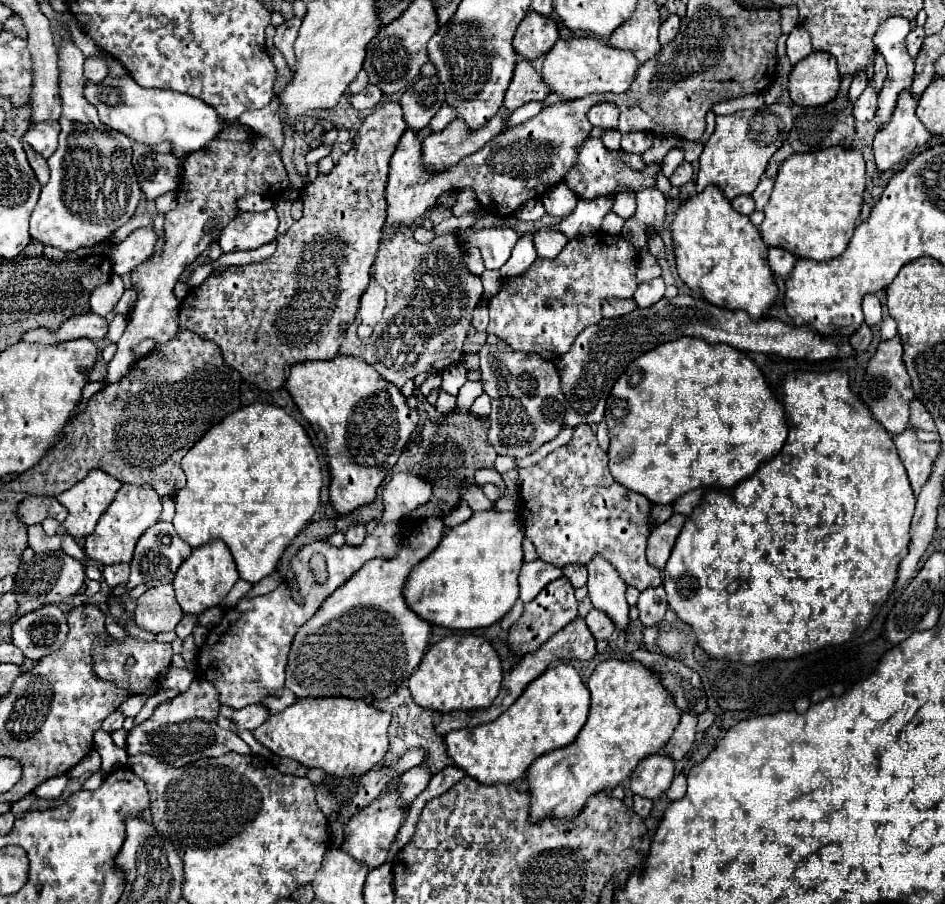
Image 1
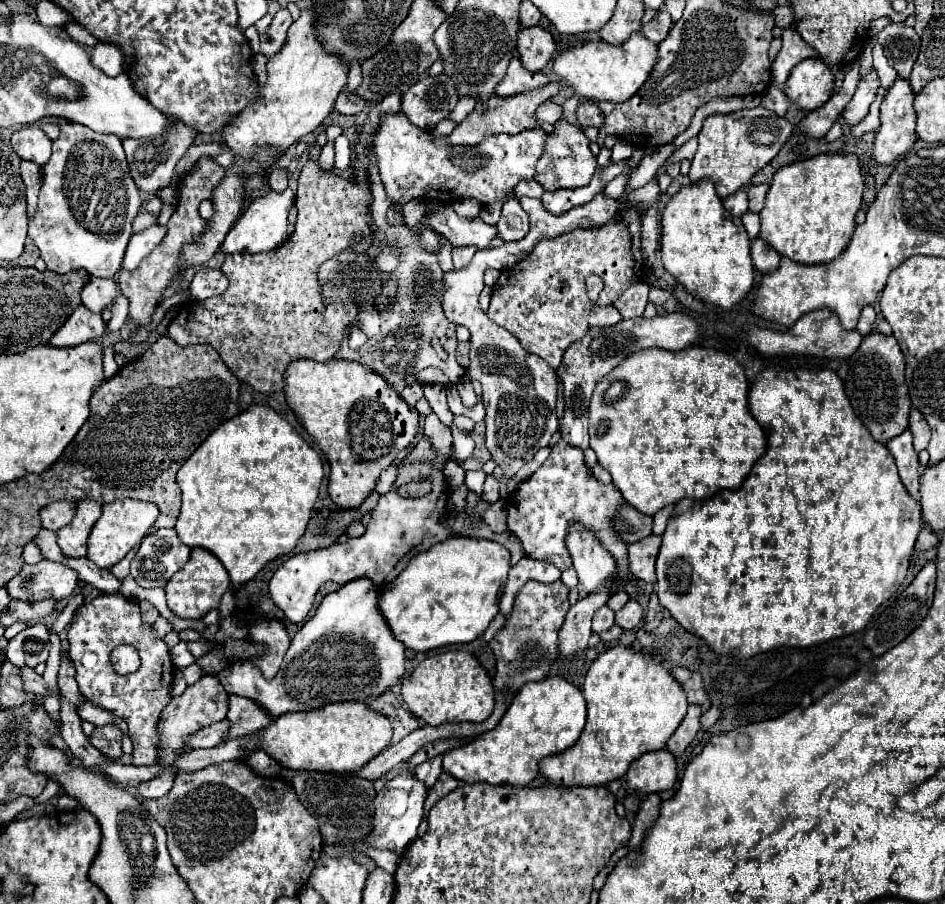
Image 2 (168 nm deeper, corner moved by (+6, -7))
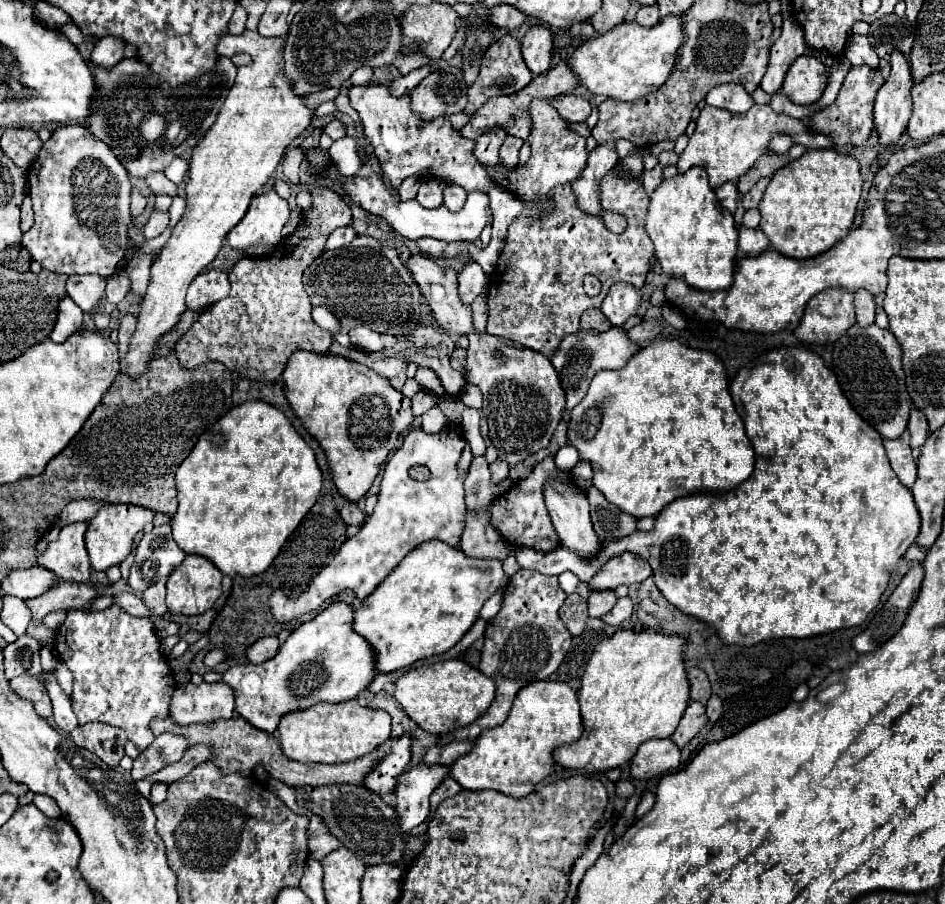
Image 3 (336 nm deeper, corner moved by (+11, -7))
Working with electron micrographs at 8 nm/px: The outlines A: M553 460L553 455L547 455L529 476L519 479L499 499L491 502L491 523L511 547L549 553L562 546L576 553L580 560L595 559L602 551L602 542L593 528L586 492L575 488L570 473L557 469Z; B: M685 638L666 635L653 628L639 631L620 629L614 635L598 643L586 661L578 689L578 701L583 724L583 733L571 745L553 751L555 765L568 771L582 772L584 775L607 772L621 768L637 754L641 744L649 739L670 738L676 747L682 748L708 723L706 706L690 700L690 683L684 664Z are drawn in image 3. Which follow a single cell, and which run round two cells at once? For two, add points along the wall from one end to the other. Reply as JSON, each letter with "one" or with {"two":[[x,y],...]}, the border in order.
{"A":{"two":[[574,488],[553,479],[543,488],[546,509],[560,545]]},"B":{"two":[[689,699],[680,718],[670,737]]}}

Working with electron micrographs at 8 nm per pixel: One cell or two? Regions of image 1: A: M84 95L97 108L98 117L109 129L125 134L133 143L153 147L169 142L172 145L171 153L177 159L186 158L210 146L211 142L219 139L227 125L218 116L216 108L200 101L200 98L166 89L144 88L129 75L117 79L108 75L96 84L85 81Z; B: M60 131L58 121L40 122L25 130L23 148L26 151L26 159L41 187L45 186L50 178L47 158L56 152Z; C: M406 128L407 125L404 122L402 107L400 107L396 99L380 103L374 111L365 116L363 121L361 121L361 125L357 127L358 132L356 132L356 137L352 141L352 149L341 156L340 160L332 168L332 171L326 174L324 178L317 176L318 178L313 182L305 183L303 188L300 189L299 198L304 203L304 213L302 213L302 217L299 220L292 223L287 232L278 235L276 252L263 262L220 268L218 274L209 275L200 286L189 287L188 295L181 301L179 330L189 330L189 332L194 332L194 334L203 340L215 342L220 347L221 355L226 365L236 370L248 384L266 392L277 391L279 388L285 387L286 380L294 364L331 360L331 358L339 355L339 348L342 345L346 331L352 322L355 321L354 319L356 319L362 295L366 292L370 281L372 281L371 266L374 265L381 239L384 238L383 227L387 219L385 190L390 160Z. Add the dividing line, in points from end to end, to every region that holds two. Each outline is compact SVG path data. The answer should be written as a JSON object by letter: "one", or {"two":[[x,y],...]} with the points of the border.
{"A":"one","B":{"two":[[23,140],[35,151],[46,159]]},"C":"one"}

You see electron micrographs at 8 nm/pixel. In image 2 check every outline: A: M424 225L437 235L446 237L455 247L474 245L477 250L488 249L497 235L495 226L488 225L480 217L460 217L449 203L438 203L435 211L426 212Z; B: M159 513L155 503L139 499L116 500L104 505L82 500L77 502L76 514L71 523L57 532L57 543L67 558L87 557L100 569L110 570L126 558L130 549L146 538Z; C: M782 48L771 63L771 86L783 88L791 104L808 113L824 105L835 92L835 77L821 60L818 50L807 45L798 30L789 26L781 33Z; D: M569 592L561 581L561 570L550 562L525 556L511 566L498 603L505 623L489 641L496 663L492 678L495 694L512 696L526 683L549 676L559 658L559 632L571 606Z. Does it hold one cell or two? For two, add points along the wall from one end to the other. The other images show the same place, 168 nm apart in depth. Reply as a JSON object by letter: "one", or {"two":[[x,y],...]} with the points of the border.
{"A":"one","B":{"two":[[102,505],[99,516],[87,537],[87,556]]},"C":{"two":[[819,57],[808,57],[799,62],[789,72],[783,87]]},"D":{"two":[[560,580],[548,583],[533,579],[528,580],[517,591],[512,607],[505,616]]}}

